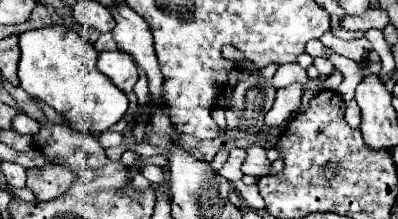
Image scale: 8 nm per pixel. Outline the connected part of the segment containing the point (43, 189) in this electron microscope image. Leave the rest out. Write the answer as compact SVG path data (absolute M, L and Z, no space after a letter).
M45 164L41 168L27 170L27 188L35 192L37 200L53 200L63 196L75 180L77 176L73 176L69 168L61 168L61 164Z

